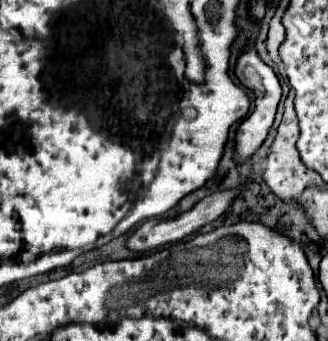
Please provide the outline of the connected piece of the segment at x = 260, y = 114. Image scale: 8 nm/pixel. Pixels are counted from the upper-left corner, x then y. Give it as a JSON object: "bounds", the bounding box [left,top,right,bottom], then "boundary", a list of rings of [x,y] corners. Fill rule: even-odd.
{"bounds":[235,49,281,161],"boundary":[[[255,49],[245,51],[245,53],[237,59],[235,75],[239,77],[239,81],[241,81],[247,89],[251,89],[251,91],[255,93],[255,111],[253,111],[253,113],[239,125],[239,129],[237,129],[235,159],[237,159],[237,161],[247,161],[247,159],[259,149],[259,145],[265,141],[265,137],[267,137],[267,133],[269,133],[269,127],[273,125],[275,111],[277,111],[277,105],[279,105],[279,99],[281,99],[281,85],[279,85],[279,79],[275,77],[273,69],[259,59],[259,55],[257,55]]]}

